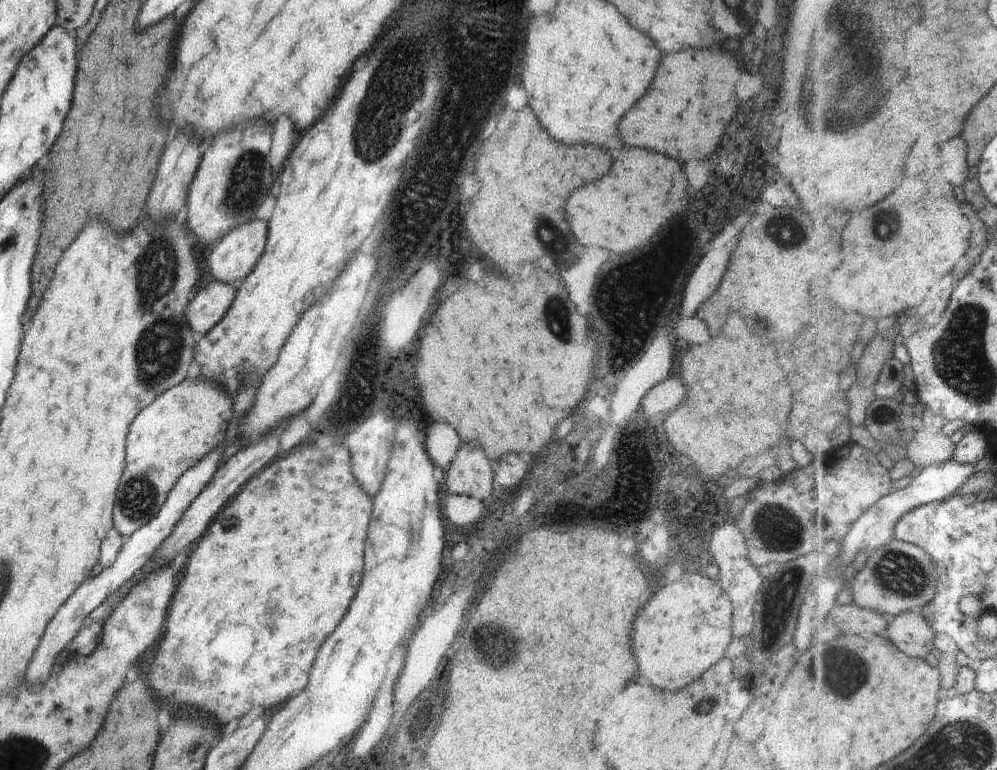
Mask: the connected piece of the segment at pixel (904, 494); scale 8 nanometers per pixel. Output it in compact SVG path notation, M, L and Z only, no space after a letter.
M952 456L945 461L934 463L912 480L912 484L905 489L898 489L898 492L892 492L890 496L886 496L880 504L876 504L872 510L868 510L866 516L862 516L856 526L852 528L852 532L848 534L846 540L846 552L844 558L852 560L858 550L878 550L880 546L886 546L892 536L894 536L894 528L900 522L902 517L905 517L911 510L922 505L927 505L939 500L944 500L948 497L954 497L956 492L976 474L976 465L974 463L963 463L956 456Z

